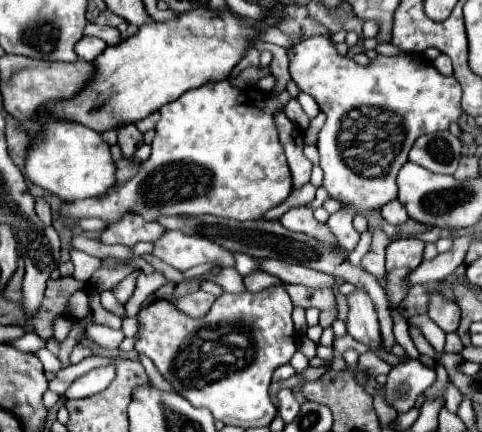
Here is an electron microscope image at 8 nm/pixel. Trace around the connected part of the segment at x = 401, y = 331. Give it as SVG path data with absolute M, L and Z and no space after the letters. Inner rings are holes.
M391 314L393 316L393 334L395 334L395 340L399 346L405 348L405 352L411 356L411 358L419 358L419 352L413 344L413 340L409 338L409 324L405 318L401 318L399 314Z

